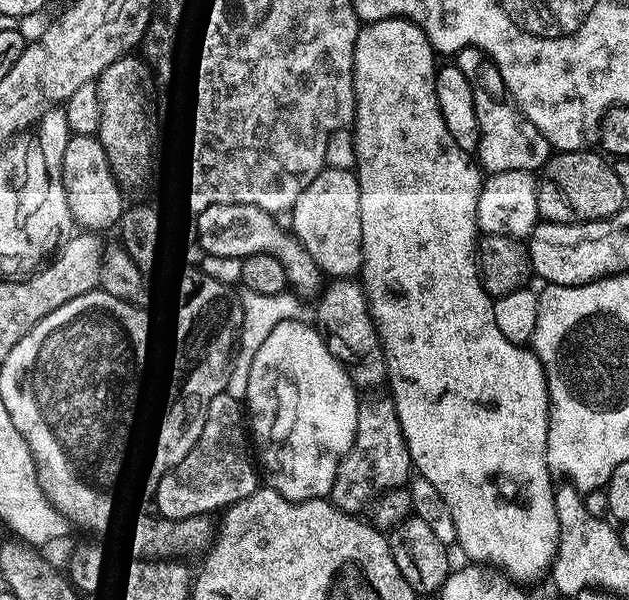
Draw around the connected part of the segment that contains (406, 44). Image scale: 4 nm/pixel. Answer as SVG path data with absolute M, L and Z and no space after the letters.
M384 17L381 21L376 23L375 29L377 31L373 34L373 75L372 81L375 83L375 89L371 95L373 101L373 142L377 147L373 150L373 196L375 199L381 201L381 219L375 224L375 244L365 251L365 261L363 263L363 285L365 287L367 297L369 299L369 310L373 313L373 323L377 325L377 334L381 337L381 347L385 349L385 364L387 367L387 380L389 384L393 384L393 395L391 400L397 408L397 415L399 416L399 424L403 428L405 436L405 443L409 449L409 458L413 461L413 470L416 471L420 477L425 478L431 484L435 484L435 488L439 492L439 496L443 496L443 500L447 504L447 508L451 512L451 516L455 520L455 530L457 532L457 543L459 550L466 554L468 561L473 564L484 564L514 580L518 583L526 584L525 582L533 582L536 578L541 578L550 573L553 565L553 559L557 556L557 545L559 544L559 516L556 512L555 506L555 479L554 471L549 469L549 461L547 460L547 432L549 431L549 381L545 379L545 369L541 366L541 361L537 359L537 355L533 353L532 349L525 346L516 346L511 340L507 340L507 336L503 336L503 332L499 332L499 324L495 324L495 312L493 311L494 299L489 297L488 292L485 290L484 283L481 282L481 271L479 269L479 225L477 223L477 205L481 196L483 187L483 171L476 161L471 157L470 151L459 148L455 142L455 136L447 130L447 124L441 113L439 100L437 99L437 72L439 69L439 58L436 53L431 49L429 38L421 29L418 28L413 22L406 21L405 18L399 17Z

